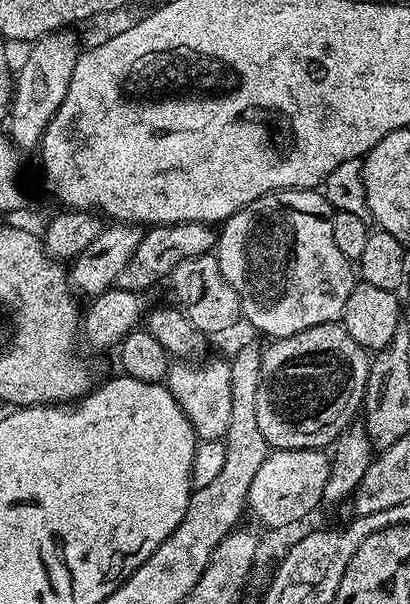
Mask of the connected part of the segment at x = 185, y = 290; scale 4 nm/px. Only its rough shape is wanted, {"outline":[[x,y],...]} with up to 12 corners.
{"outline":[[213,254],[180,261],[168,284],[196,329],[213,337],[242,319]]}

